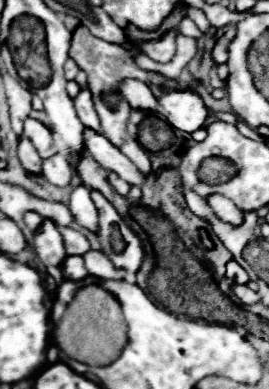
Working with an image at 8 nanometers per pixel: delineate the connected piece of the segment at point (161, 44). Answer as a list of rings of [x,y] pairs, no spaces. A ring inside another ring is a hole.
[[[170,30],[166,32],[164,36],[160,36],[158,40],[146,40],[140,44],[142,52],[146,52],[152,60],[160,60],[160,62],[166,62],[166,60],[172,60],[174,52],[176,52],[176,40],[178,36],[178,30]]]

